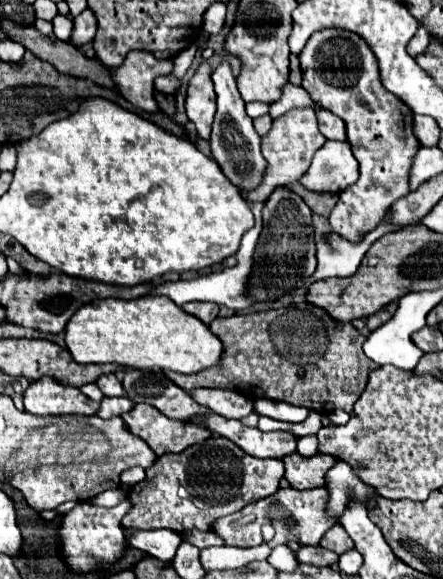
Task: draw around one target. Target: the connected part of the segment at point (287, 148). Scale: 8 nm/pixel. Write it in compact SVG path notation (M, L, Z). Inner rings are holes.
M292 109L286 115L272 121L272 129L262 137L262 155L266 159L266 171L260 187L248 193L250 201L266 201L276 187L290 185L298 181L310 167L312 155L326 143L326 137L318 131L316 109Z

